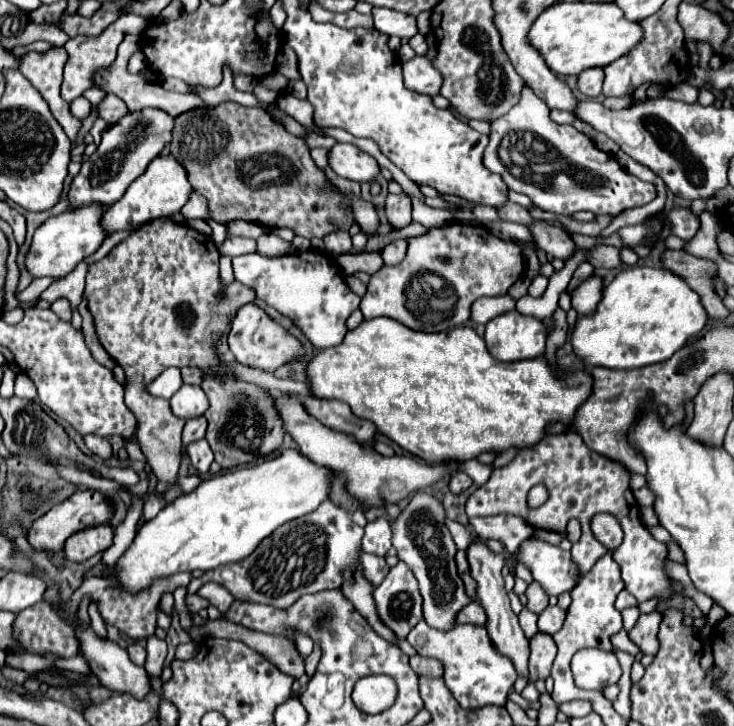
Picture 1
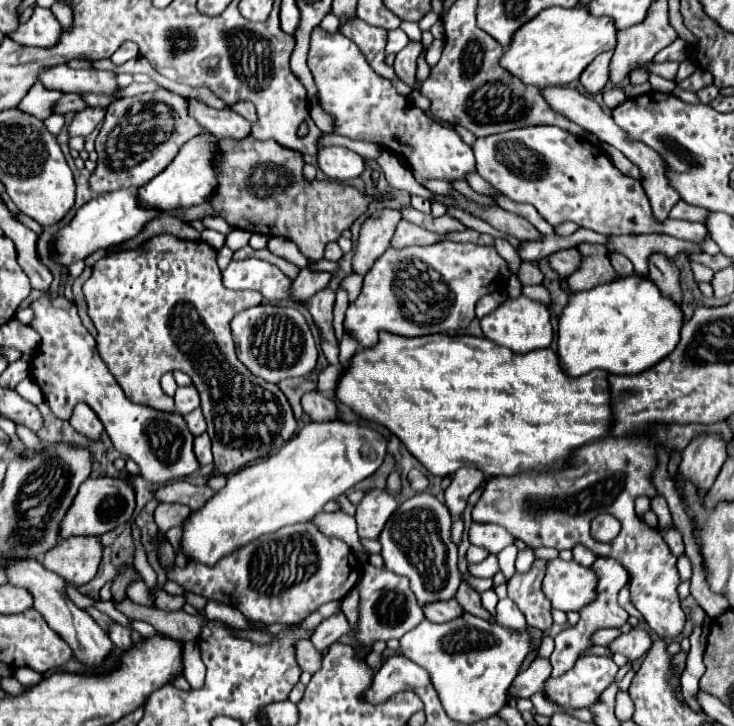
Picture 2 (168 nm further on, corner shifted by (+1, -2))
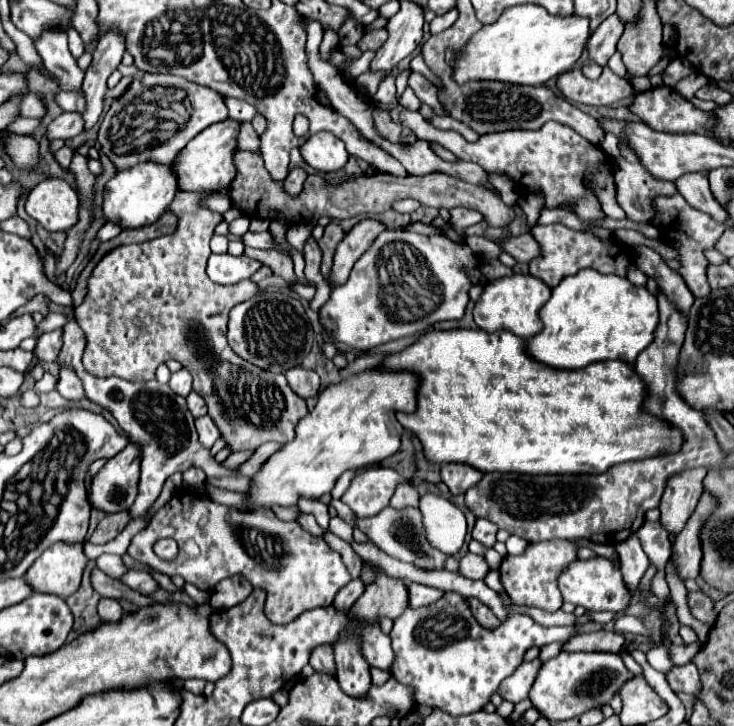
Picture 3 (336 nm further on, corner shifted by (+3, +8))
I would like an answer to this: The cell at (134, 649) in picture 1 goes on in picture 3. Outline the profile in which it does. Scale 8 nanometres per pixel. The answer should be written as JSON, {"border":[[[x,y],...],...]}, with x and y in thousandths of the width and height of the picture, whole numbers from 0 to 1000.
{"border":[[[136,824],[134,829],[134,846],[142,857],[161,857],[166,851],[166,837],[161,826],[153,824]]]}

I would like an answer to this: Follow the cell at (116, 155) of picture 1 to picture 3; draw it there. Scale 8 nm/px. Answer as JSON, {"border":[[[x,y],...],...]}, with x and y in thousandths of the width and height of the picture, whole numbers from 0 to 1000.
{"border":[[[188,102],[177,121],[144,154],[134,196],[161,234],[191,223],[234,226],[245,207],[286,171],[311,163],[305,132],[283,118],[234,102]]]}

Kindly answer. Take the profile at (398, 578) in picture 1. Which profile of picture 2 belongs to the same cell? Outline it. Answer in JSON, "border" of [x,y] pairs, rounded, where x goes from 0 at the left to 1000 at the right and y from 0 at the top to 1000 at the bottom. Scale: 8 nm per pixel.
{"border":[[[499,777],[493,796],[488,802],[488,813],[490,813],[490,854],[488,871],[482,876],[499,893],[504,893],[510,882],[548,879],[556,868],[567,865],[578,854],[578,840],[569,835],[553,793],[537,791],[531,785],[515,785],[507,777]]]}

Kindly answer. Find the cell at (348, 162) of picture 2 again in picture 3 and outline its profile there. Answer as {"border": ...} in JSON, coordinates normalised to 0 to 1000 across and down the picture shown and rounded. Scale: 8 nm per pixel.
{"border":[[[431,182],[411,201],[409,212],[420,229],[436,237],[460,237],[474,220],[469,196],[452,187],[452,182]]]}

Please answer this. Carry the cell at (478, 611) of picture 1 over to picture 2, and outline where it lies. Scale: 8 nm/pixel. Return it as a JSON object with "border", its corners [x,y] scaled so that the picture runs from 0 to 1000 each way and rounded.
{"border":[[[608,826],[608,829],[591,829],[586,835],[578,835],[578,846],[586,857],[613,857],[629,846],[629,837],[621,826]]]}

